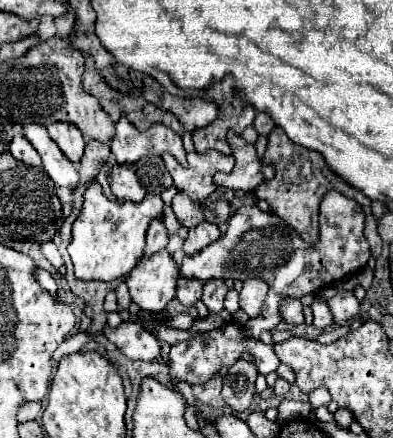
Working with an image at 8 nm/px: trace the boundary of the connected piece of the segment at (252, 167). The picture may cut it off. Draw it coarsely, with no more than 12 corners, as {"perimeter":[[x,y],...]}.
{"perimeter":[[233,130],[227,132],[235,168],[217,172],[213,182],[221,188],[253,192],[273,178],[255,152]]}

